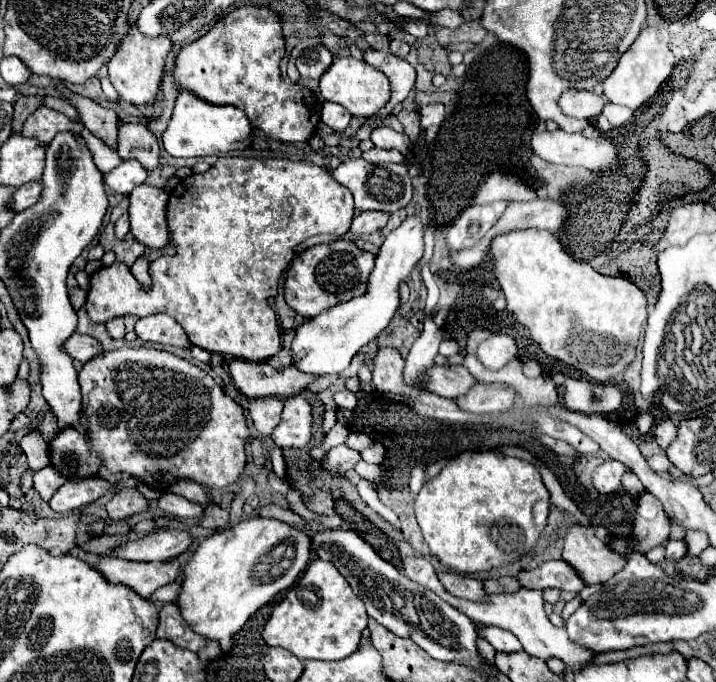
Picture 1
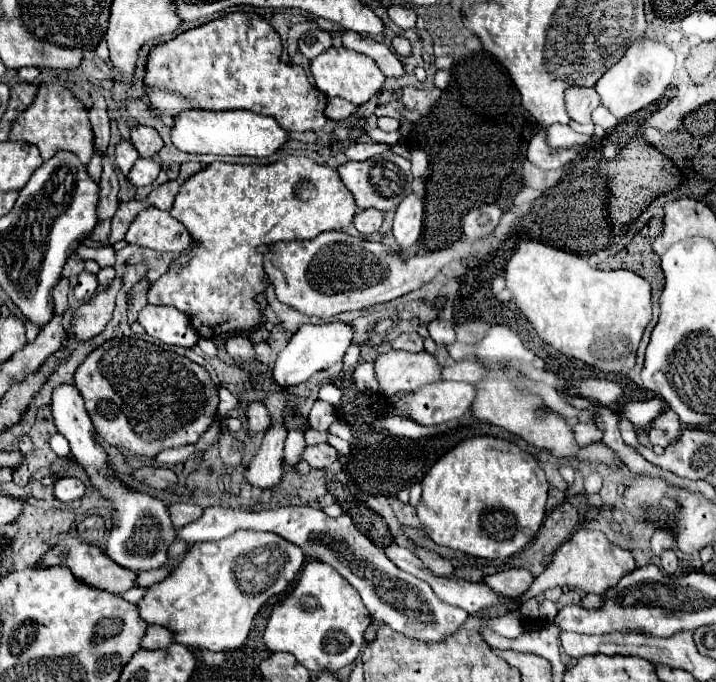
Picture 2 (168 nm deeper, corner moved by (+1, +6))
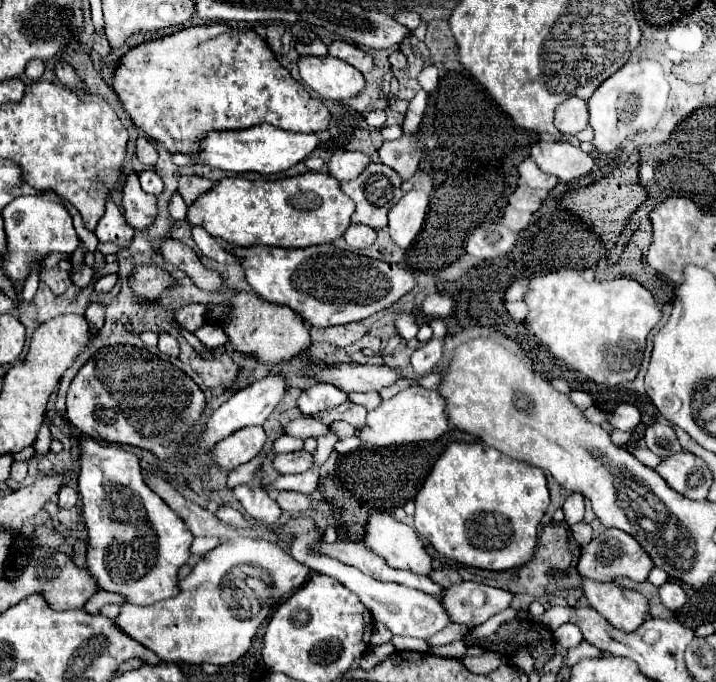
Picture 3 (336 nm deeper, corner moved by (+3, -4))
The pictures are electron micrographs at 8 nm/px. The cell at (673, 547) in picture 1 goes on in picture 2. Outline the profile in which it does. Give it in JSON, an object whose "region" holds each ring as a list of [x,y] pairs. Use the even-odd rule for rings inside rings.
{"region":[[[667,549],[667,551],[661,553],[661,567],[667,573],[675,573],[675,569],[677,569],[677,555],[675,555],[673,549]]]}

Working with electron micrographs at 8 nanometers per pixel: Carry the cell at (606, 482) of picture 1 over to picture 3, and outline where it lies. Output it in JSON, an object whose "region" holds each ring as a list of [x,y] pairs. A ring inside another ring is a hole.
{"region":[[[569,495],[567,501],[563,503],[563,513],[565,513],[565,525],[575,525],[579,521],[583,521],[583,511],[585,511],[585,497],[583,495]]]}

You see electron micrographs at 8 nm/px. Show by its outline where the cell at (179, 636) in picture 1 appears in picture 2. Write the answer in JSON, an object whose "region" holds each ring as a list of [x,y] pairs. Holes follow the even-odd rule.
{"region":[[[149,625],[147,627],[147,633],[141,641],[141,647],[147,647],[147,649],[161,649],[161,647],[169,647],[173,643],[173,637],[175,633],[163,625]]]}

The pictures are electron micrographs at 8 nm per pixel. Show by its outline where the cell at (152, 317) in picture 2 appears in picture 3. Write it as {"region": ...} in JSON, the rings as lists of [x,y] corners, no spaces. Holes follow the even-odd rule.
{"region":[[[169,333],[159,335],[159,349],[171,357],[179,357],[179,343],[175,337],[171,337]]]}

